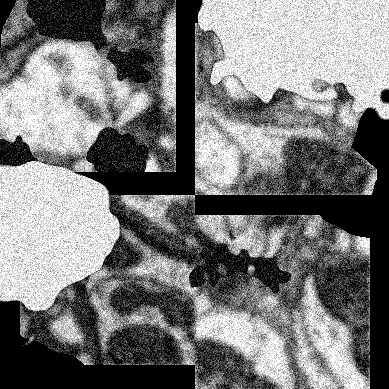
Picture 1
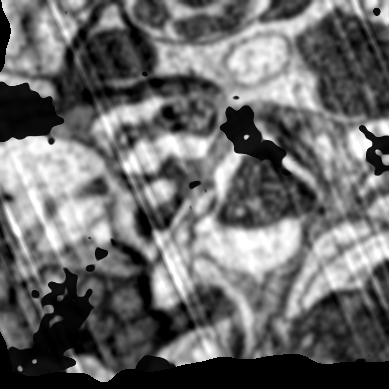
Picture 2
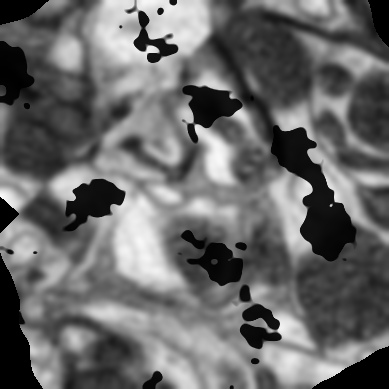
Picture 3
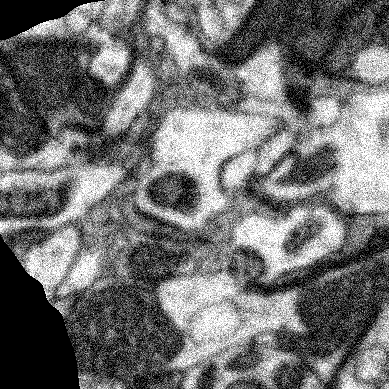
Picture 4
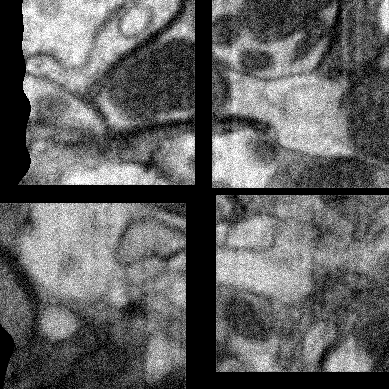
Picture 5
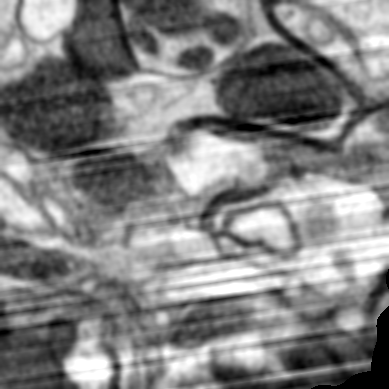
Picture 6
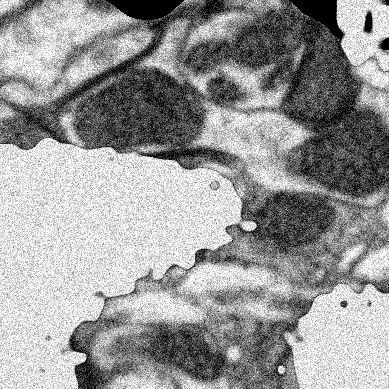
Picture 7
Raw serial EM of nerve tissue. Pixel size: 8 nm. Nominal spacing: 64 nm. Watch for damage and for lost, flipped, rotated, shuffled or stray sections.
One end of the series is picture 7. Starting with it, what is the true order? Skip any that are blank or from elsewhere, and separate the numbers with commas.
7, 6, 5, 4, 3, 2, 1

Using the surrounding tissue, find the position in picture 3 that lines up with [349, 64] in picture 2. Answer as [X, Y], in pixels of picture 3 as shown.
[347, 284]

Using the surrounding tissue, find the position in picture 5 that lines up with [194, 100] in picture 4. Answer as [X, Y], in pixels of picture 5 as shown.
[272, 310]

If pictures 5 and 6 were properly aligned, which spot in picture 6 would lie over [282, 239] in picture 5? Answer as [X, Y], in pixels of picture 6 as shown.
[162, 247]

